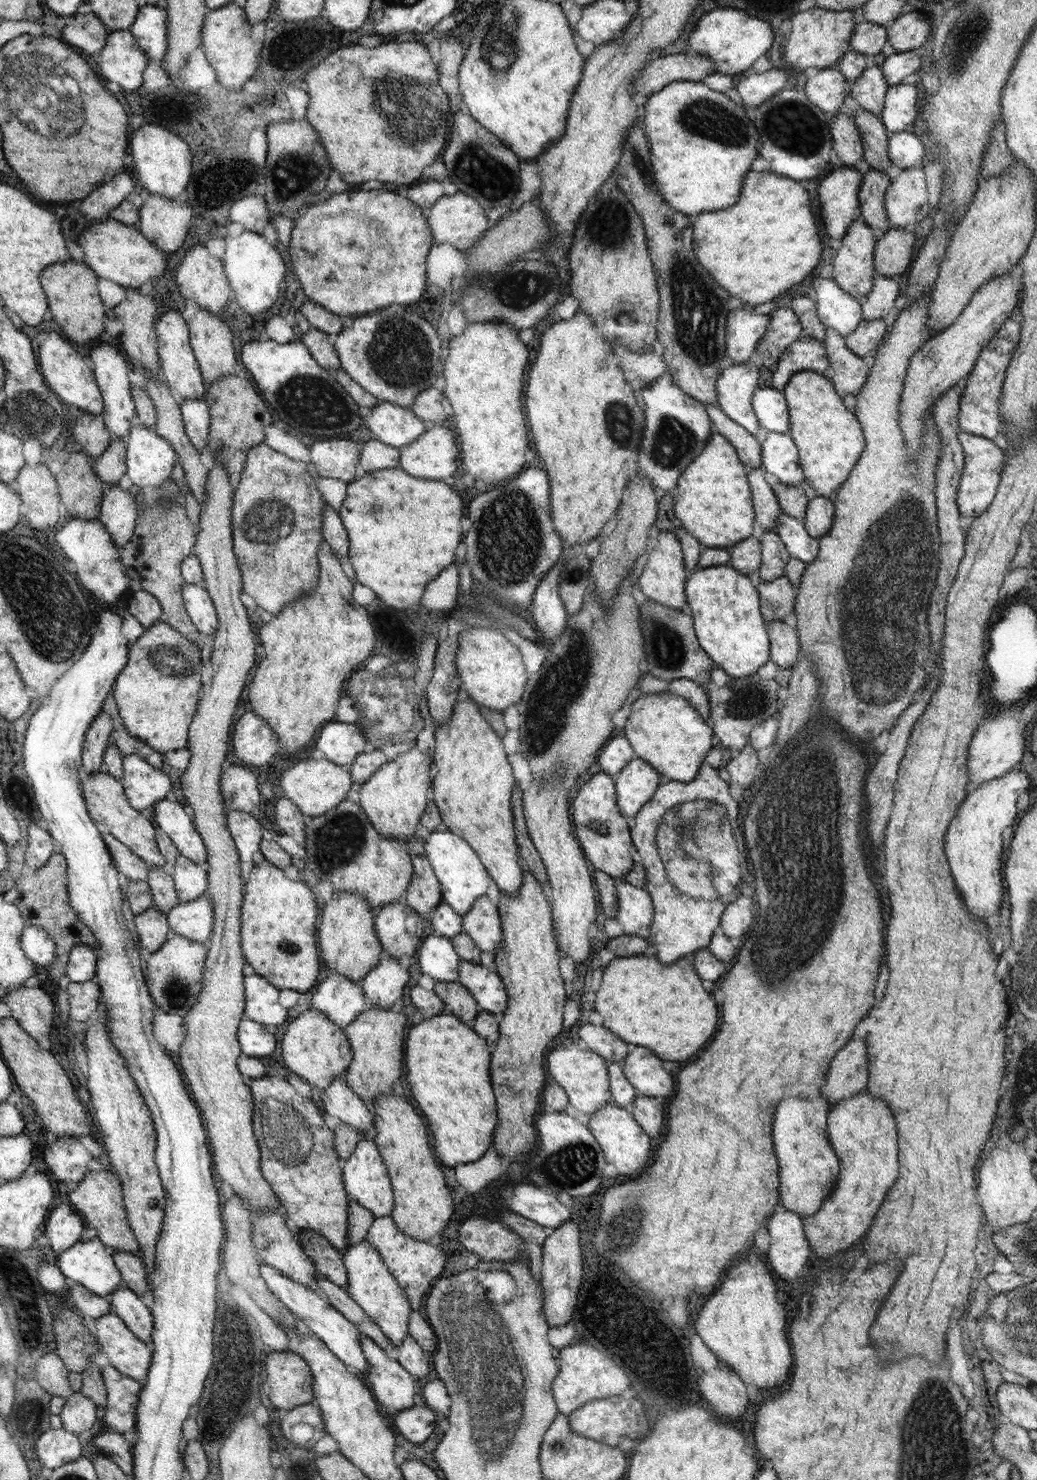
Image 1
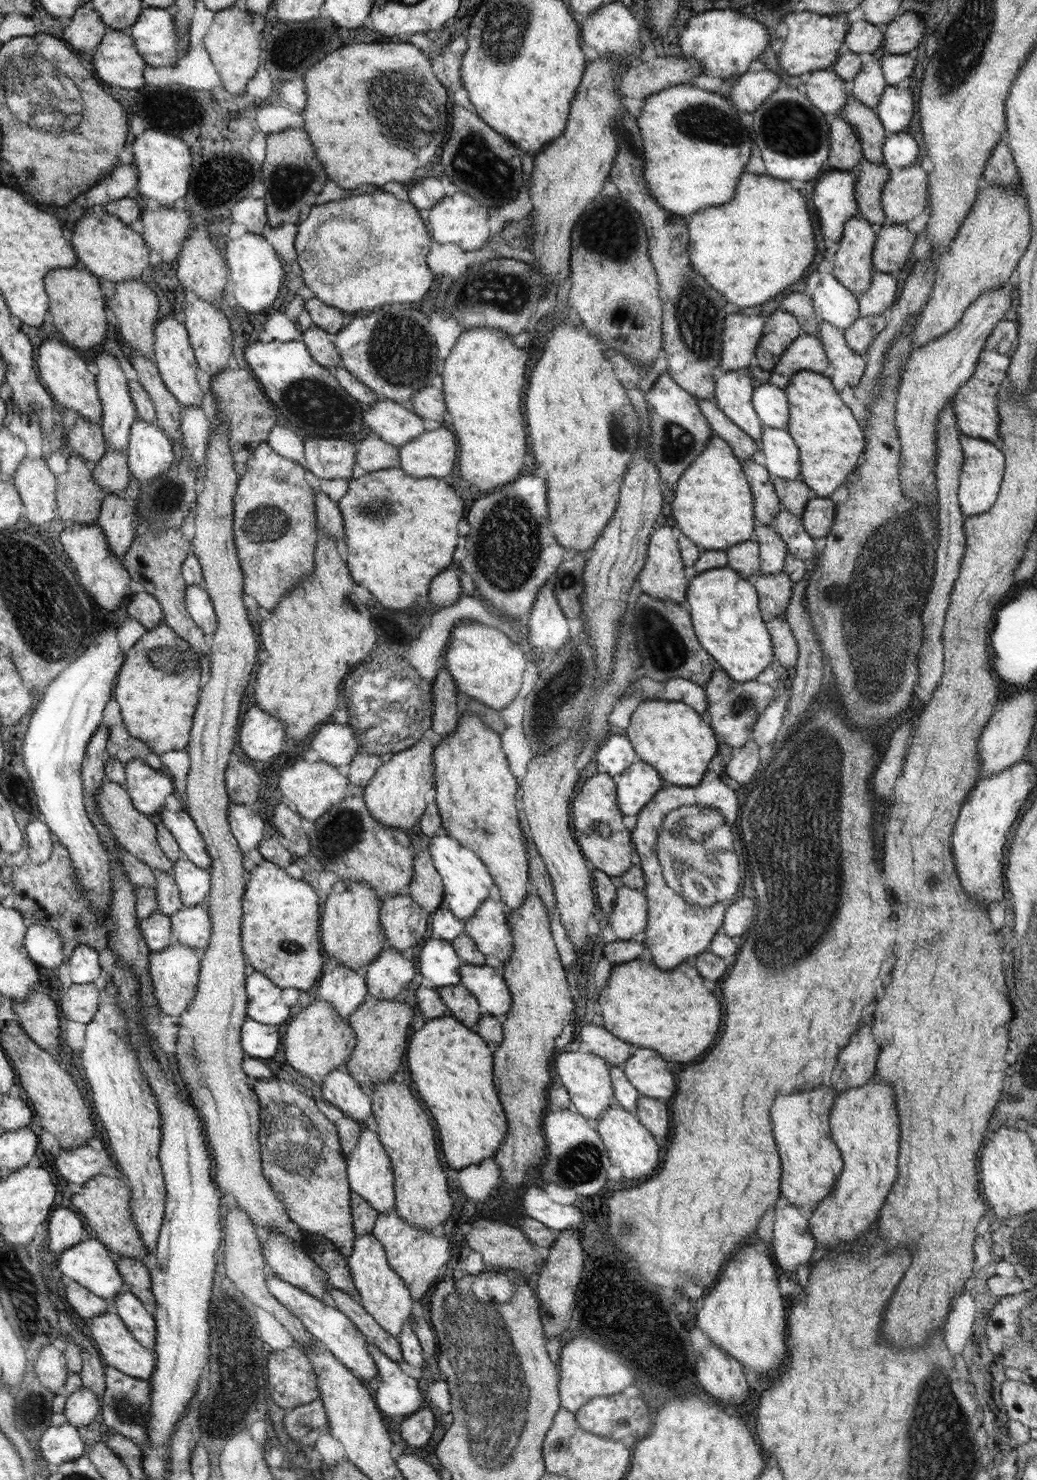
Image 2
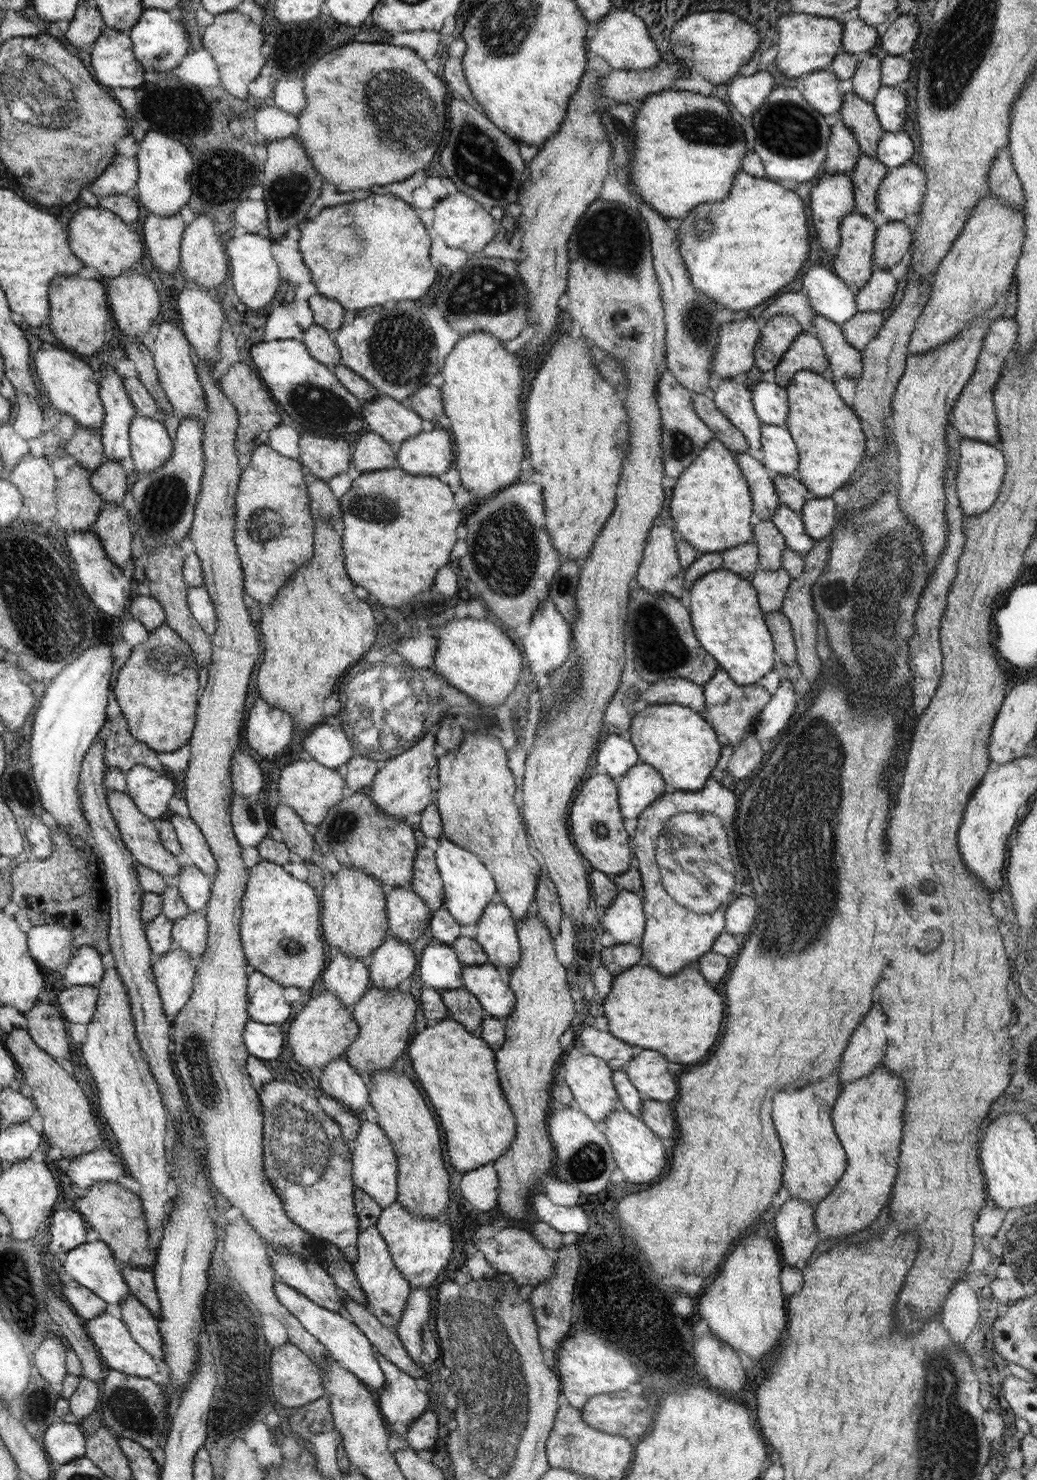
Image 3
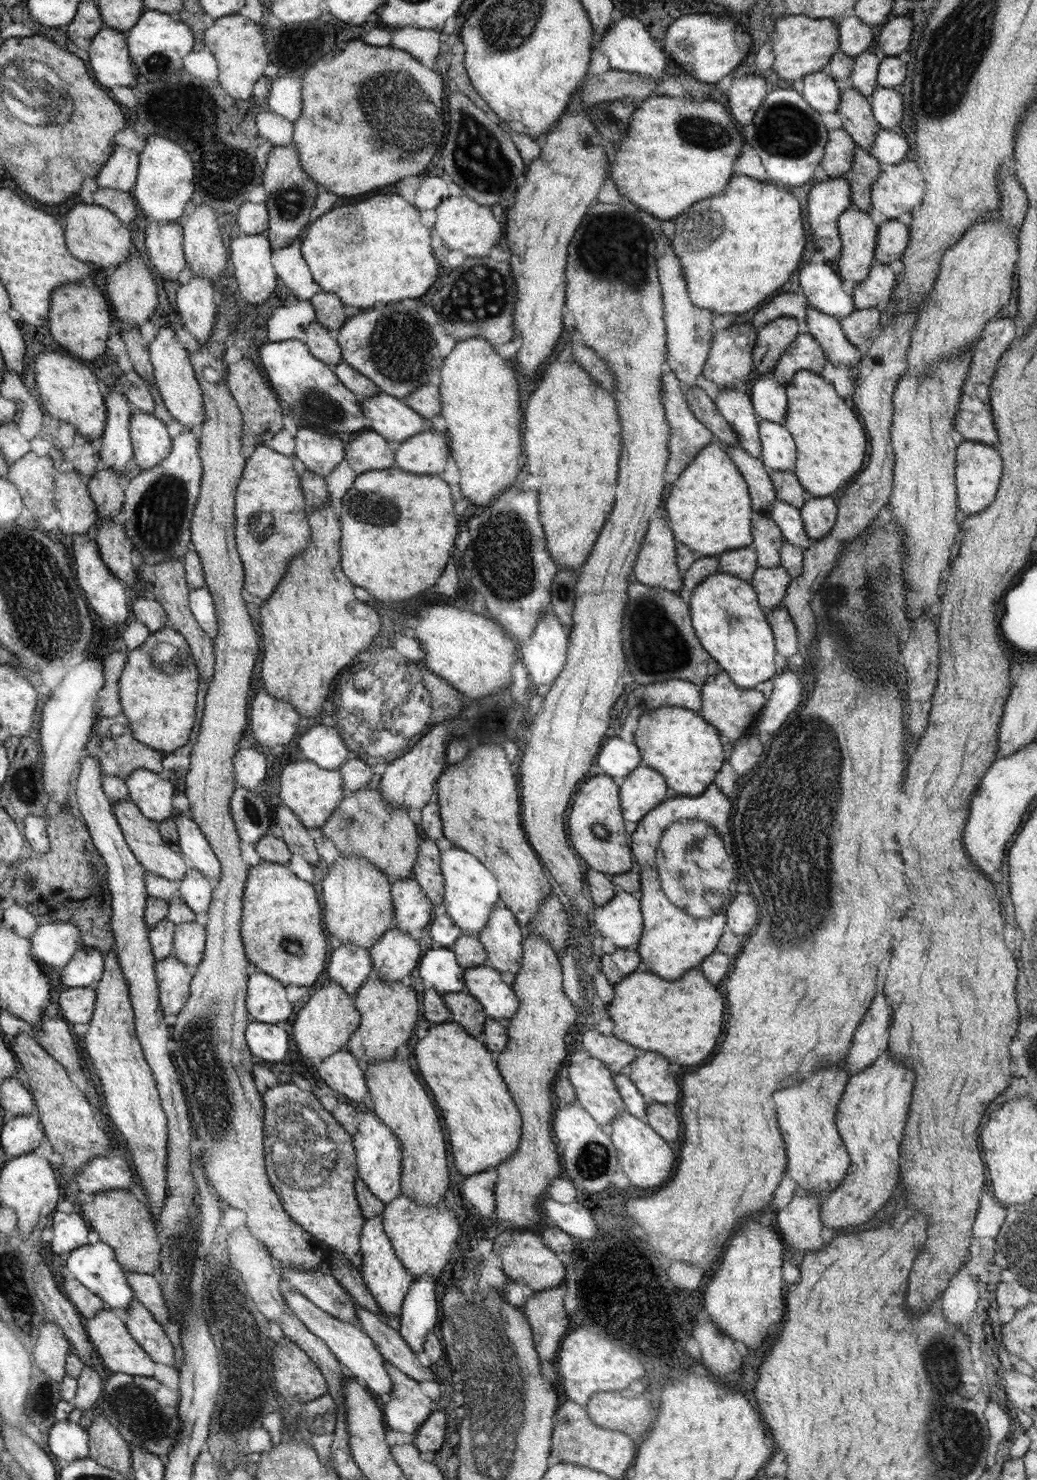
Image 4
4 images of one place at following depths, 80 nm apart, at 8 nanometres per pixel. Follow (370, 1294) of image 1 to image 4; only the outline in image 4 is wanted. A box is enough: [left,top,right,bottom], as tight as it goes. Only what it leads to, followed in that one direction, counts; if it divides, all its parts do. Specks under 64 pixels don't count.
[359,1214,415,1323]

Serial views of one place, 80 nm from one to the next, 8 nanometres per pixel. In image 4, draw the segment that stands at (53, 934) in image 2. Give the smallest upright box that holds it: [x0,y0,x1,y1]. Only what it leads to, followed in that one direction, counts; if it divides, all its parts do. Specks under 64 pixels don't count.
[31,922,83,972]

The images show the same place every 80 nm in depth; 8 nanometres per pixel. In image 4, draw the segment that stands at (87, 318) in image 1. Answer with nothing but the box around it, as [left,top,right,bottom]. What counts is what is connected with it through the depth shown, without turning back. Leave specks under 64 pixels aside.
[46,284,112,360]

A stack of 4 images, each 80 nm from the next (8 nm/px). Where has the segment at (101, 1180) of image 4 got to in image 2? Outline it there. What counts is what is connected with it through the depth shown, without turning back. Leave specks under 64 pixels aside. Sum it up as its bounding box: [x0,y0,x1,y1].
[53,1146,117,1185]

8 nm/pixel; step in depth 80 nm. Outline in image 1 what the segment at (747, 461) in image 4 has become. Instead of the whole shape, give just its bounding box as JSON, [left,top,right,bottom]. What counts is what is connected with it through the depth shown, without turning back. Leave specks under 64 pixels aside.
[747,466,781,531]

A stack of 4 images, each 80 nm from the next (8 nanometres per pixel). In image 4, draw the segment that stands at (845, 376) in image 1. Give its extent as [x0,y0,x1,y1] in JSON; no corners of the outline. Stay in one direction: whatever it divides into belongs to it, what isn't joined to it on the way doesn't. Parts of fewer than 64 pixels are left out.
[806,306,864,367]

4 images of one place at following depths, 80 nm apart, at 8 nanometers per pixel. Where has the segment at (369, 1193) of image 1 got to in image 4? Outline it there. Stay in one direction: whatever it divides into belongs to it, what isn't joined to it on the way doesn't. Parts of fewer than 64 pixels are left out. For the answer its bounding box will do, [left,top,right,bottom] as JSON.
[354,1108,403,1205]

